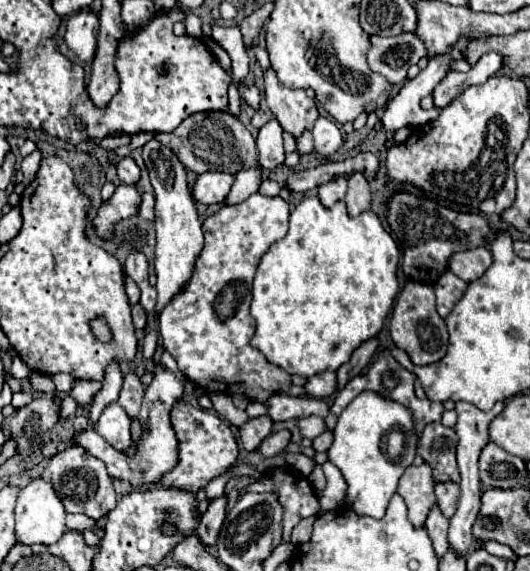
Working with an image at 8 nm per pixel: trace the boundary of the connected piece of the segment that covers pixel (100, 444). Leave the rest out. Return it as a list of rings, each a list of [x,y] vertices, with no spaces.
[[[161,364],[155,366],[155,376],[153,376],[153,382],[147,386],[145,390],[145,398],[143,398],[143,406],[141,406],[141,418],[139,422],[143,425],[143,434],[135,446],[135,452],[133,454],[121,454],[121,452],[115,452],[115,448],[111,448],[93,428],[85,430],[85,432],[79,432],[75,434],[71,440],[65,440],[65,442],[51,442],[51,444],[45,444],[43,446],[43,454],[45,456],[53,456],[53,452],[59,452],[63,448],[67,448],[67,444],[71,442],[79,442],[87,452],[91,452],[91,456],[99,458],[105,466],[107,466],[107,472],[113,476],[113,478],[119,478],[119,480],[127,480],[133,488],[139,488],[139,486],[145,486],[145,484],[157,484],[163,474],[167,474],[175,464],[177,464],[177,452],[179,452],[179,442],[175,438],[175,430],[171,426],[171,420],[169,420],[169,414],[171,414],[171,408],[183,398],[183,384],[177,380],[175,374],[171,374],[169,370],[165,370]]]

